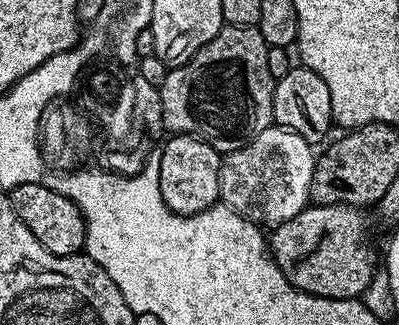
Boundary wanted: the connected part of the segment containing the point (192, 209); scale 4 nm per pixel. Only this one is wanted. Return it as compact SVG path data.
M196 136L170 137L171 141L158 153L161 158L159 181L161 182L161 198L173 210L182 216L192 216L206 208L212 208L220 199L219 165L221 153L211 144L198 140Z

